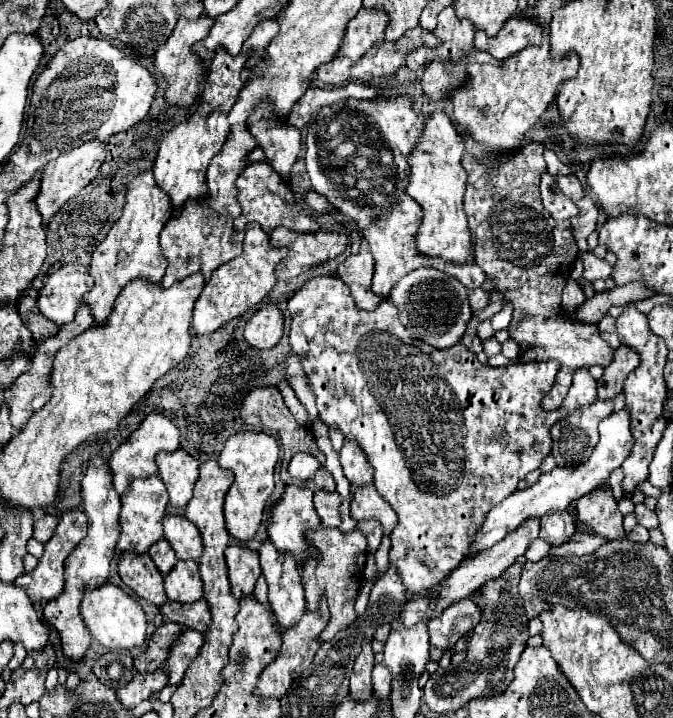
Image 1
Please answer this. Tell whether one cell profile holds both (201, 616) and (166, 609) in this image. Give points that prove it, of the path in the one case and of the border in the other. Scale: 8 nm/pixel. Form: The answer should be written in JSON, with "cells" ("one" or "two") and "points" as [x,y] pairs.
{"cells":"one","points":[[184,613]]}

